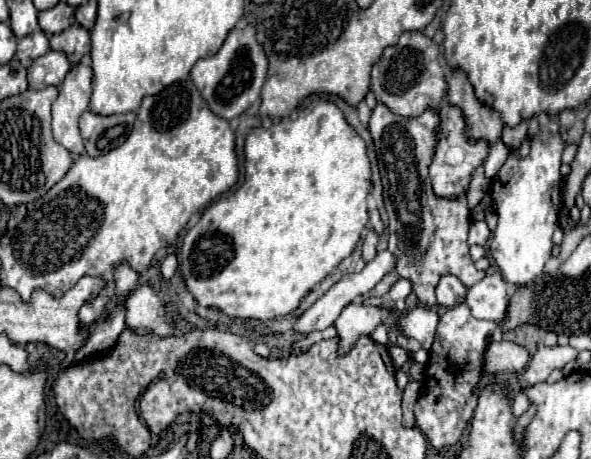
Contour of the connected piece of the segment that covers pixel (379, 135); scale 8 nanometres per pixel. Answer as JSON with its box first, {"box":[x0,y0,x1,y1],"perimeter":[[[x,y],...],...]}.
{"box":[370,102,484,306],"perimeter":[[[382,102],[376,104],[370,116],[370,134],[374,138],[376,154],[378,154],[378,166],[380,166],[380,176],[384,184],[384,202],[386,202],[386,212],[390,218],[388,226],[388,250],[396,256],[396,272],[402,278],[408,278],[414,284],[414,294],[422,306],[436,306],[436,296],[434,288],[438,280],[444,274],[456,274],[466,288],[474,286],[484,278],[484,272],[474,268],[474,262],[468,254],[468,228],[470,228],[470,210],[466,204],[466,198],[460,200],[444,200],[434,196],[432,186],[430,186],[430,174],[428,166],[434,156],[434,144],[436,144],[436,132],[434,128],[438,126],[438,114],[434,108],[428,108],[424,114],[416,118],[400,118],[398,114],[392,114]]]}

